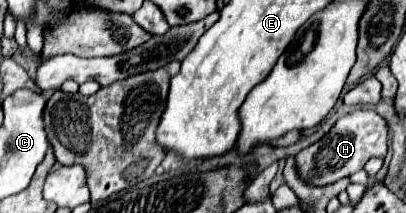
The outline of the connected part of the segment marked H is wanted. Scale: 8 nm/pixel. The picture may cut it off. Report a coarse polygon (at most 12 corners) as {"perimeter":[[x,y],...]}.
{"perimeter":[[373,109],[341,117],[297,153],[315,187],[387,155],[387,121]]}

